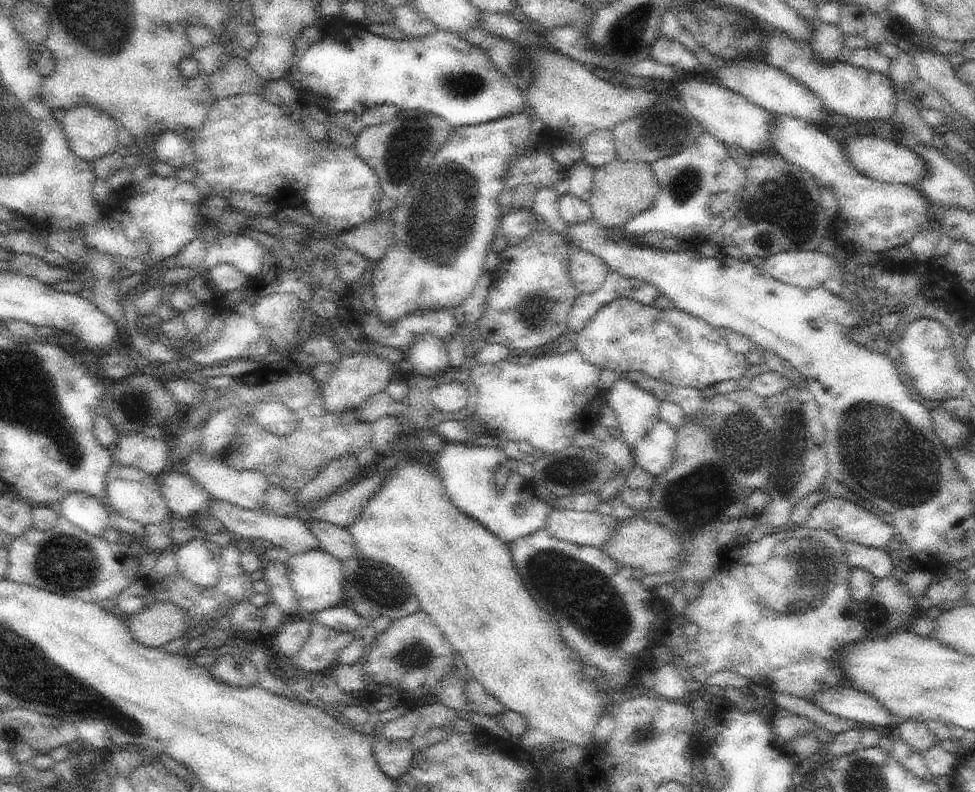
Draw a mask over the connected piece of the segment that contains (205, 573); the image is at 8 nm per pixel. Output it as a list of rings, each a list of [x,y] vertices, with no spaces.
[[[196,536],[176,552],[176,565],[186,579],[202,587],[211,587],[221,575],[221,552],[216,543]]]

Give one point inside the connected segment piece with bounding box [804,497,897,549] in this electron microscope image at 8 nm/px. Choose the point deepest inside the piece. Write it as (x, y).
(852, 523)

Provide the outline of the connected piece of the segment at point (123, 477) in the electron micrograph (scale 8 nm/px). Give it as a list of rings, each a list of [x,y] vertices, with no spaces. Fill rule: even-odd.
[[[114,458],[108,469],[106,484],[109,505],[120,516],[128,520],[140,523],[145,527],[149,524],[163,523],[168,517],[174,516],[162,496],[158,480],[138,467],[123,465]]]

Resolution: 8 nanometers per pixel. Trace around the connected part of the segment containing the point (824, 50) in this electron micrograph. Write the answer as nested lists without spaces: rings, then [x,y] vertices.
[[[822,22],[817,27],[814,26],[811,45],[823,65],[832,64],[839,58],[841,50],[845,47],[844,35],[843,30],[832,23]]]

